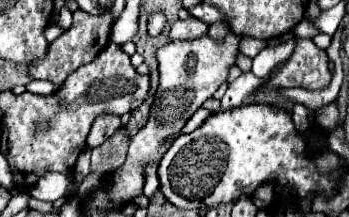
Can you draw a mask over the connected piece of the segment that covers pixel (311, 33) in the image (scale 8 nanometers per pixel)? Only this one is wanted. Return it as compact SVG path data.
M302 19L293 29L294 35L301 38L313 38L320 32L308 20Z

